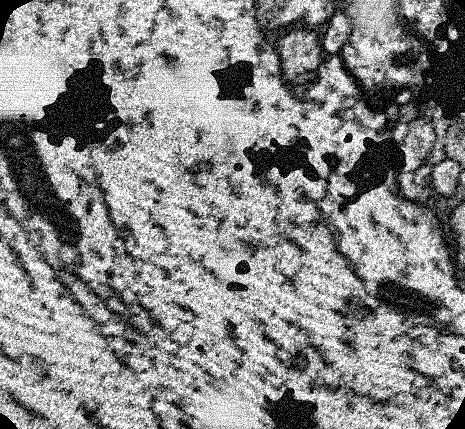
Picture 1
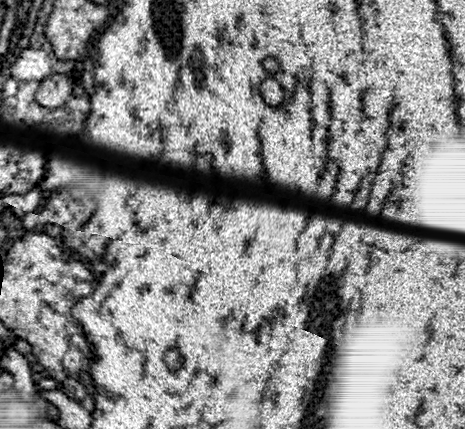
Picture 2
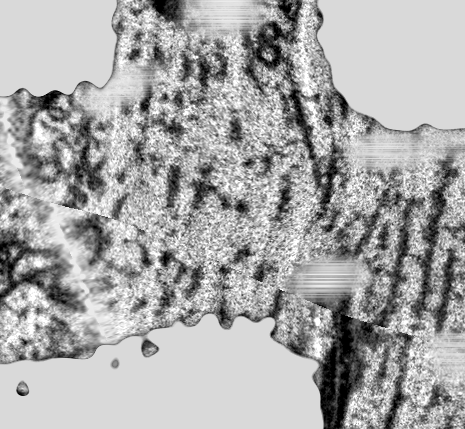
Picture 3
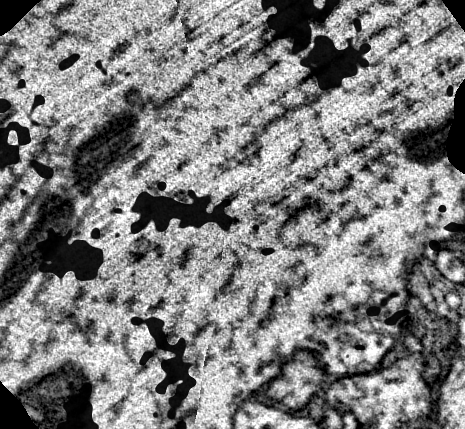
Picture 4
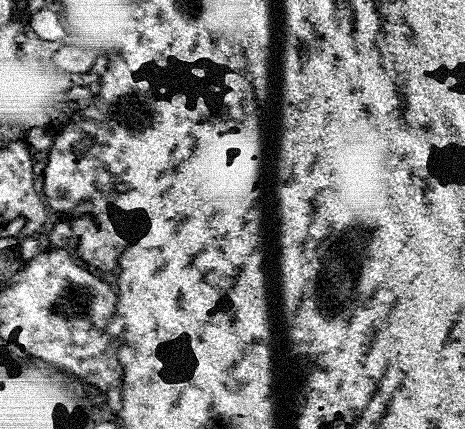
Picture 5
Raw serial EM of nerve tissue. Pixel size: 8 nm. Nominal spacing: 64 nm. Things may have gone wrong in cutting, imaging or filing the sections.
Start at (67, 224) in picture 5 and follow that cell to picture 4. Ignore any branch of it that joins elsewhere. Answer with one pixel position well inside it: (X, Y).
(302, 377)

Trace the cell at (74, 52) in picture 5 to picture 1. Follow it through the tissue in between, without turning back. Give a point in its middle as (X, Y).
(444, 177)

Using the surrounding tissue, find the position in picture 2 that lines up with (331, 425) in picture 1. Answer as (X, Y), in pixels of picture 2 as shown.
(299, 17)

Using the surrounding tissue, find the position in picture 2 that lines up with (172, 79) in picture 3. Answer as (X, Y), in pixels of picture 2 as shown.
(176, 135)

